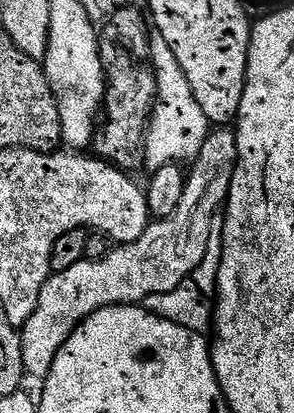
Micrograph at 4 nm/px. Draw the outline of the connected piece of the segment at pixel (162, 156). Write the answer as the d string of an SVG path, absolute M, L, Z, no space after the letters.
M158 35L151 37L151 64L155 67L157 95L151 124L147 127L147 142L143 145L143 160L146 168L154 171L166 165L194 162L205 139L213 132L213 126L205 111L201 111L197 99L193 99L193 87L189 87L189 79L185 79L177 55L173 55L169 43Z

